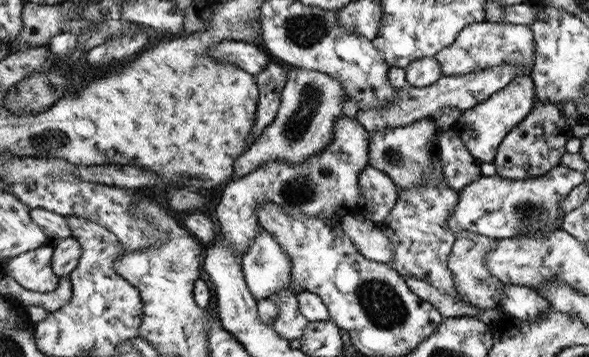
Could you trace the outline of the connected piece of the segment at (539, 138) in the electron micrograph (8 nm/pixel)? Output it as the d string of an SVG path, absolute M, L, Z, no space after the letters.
M535 99L534 109L521 124L505 137L492 163L497 175L506 179L538 178L559 166L567 139L573 136L572 127L565 121L561 109L554 103Z

